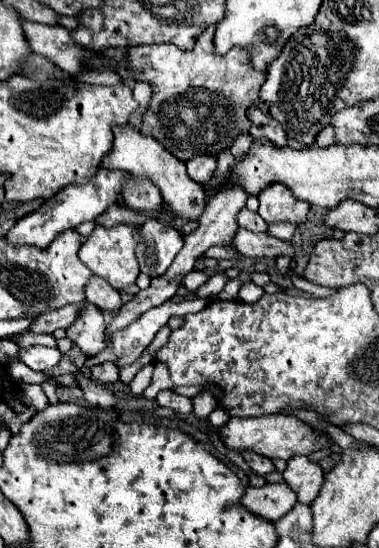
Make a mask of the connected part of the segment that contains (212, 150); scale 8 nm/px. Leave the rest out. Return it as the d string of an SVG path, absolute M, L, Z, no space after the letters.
M208 26L196 40L194 50L186 52L172 44L152 44L152 46L134 46L128 48L128 70L132 72L134 80L148 82L152 86L152 100L142 116L140 132L144 136L156 138L168 152L172 152L178 160L188 162L194 154L220 154L222 150L230 148L238 134L246 134L250 130L250 120L246 118L248 106L266 106L258 92L264 84L266 76L262 72L252 70L248 62L248 52L240 48L232 48L224 56L214 54L212 46L214 26Z

